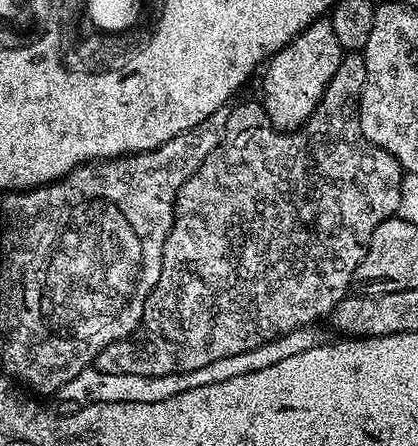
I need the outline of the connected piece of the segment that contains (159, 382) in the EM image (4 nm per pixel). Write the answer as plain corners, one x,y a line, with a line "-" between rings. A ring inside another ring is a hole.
310,327
295,329
293,333
284,333
277,340
269,341
268,344
252,351
244,351
240,355
228,355
228,359
218,359
216,363
208,363
208,367
187,369
184,373
173,373
163,377
112,375
100,371
97,367
91,367
76,375
76,379
66,383
60,391
60,397
66,401
75,401
73,404
78,407
100,403
160,403
164,399
172,399
194,387
220,383
224,379
236,379
236,375
248,375
252,371
272,367
272,363
280,363
280,359
288,359
288,355
300,355
300,351
308,351
319,344
320,337
317,337
314,331

